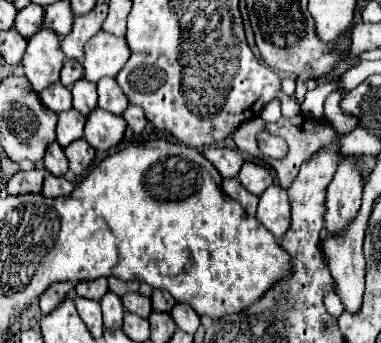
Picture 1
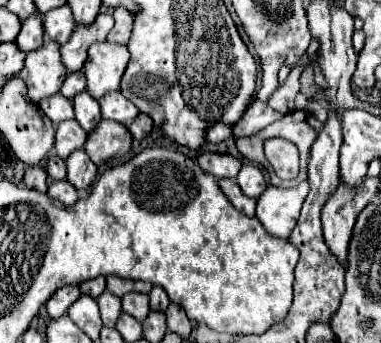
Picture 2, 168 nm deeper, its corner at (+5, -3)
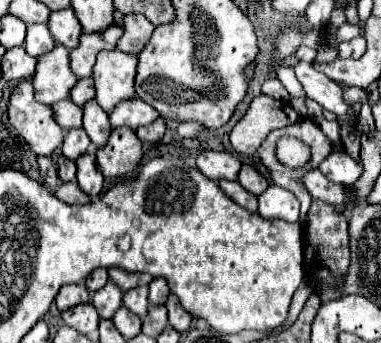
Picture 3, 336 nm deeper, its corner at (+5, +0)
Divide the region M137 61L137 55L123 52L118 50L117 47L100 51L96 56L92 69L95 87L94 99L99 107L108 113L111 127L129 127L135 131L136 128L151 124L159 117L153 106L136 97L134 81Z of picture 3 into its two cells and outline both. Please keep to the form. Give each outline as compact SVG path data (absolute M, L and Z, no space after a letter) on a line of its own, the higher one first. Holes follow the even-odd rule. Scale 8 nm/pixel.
M103 50L96 56L92 69L94 99L110 113L118 102L136 97L134 81L137 55L118 50Z
M137 97L118 102L108 113L111 127L129 127L133 131L140 126L151 124L158 117L159 114L153 106Z

